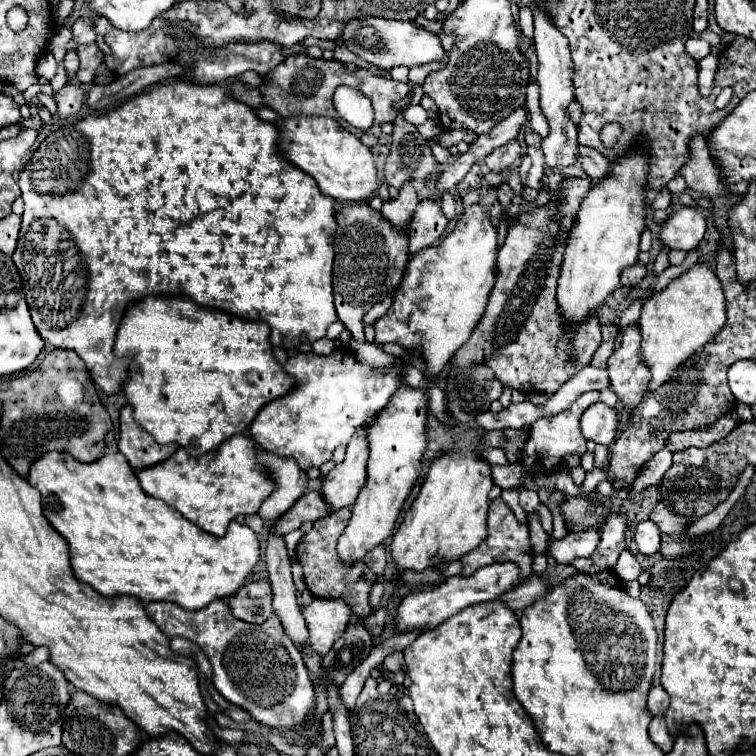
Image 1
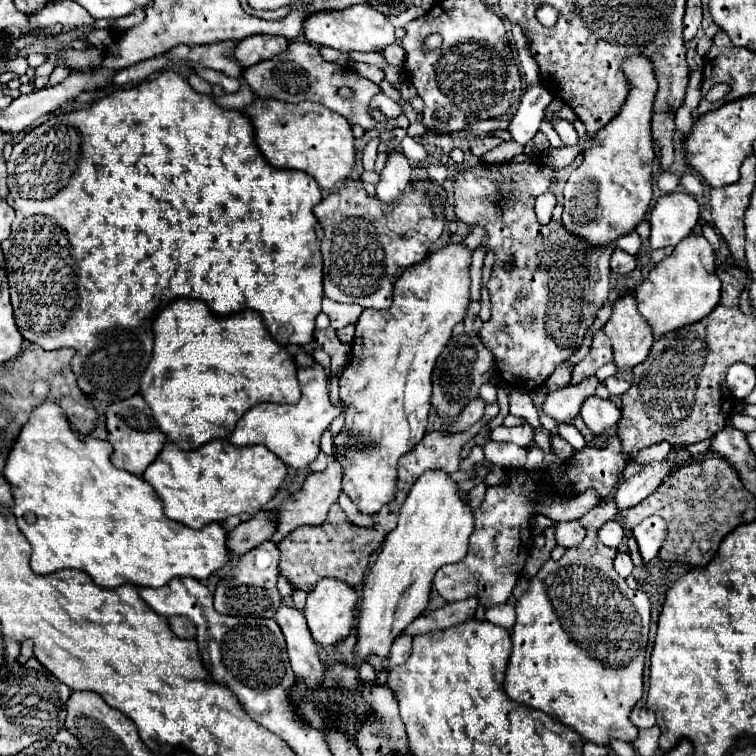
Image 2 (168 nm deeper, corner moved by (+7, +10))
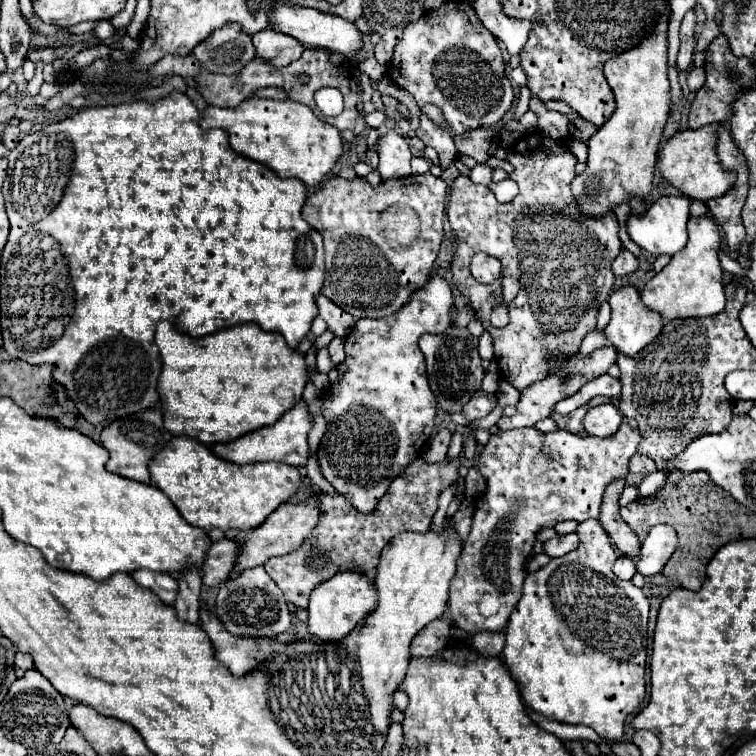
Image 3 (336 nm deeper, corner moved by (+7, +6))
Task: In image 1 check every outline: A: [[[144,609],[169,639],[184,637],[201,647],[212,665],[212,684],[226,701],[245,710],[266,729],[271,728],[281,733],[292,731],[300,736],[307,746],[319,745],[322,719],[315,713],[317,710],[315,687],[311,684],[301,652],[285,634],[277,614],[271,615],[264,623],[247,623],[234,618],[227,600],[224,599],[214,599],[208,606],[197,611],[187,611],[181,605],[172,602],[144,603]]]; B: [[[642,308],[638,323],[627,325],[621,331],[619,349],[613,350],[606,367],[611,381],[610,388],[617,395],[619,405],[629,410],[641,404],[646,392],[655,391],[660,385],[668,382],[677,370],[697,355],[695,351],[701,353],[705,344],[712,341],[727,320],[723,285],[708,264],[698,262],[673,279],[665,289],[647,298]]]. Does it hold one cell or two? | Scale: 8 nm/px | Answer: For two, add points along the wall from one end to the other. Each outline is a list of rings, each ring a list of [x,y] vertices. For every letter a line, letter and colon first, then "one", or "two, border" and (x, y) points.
A: one
B: two, border (638, 323), (641, 335), (641, 357), (650, 372), (650, 378), (645, 385), (646, 391)

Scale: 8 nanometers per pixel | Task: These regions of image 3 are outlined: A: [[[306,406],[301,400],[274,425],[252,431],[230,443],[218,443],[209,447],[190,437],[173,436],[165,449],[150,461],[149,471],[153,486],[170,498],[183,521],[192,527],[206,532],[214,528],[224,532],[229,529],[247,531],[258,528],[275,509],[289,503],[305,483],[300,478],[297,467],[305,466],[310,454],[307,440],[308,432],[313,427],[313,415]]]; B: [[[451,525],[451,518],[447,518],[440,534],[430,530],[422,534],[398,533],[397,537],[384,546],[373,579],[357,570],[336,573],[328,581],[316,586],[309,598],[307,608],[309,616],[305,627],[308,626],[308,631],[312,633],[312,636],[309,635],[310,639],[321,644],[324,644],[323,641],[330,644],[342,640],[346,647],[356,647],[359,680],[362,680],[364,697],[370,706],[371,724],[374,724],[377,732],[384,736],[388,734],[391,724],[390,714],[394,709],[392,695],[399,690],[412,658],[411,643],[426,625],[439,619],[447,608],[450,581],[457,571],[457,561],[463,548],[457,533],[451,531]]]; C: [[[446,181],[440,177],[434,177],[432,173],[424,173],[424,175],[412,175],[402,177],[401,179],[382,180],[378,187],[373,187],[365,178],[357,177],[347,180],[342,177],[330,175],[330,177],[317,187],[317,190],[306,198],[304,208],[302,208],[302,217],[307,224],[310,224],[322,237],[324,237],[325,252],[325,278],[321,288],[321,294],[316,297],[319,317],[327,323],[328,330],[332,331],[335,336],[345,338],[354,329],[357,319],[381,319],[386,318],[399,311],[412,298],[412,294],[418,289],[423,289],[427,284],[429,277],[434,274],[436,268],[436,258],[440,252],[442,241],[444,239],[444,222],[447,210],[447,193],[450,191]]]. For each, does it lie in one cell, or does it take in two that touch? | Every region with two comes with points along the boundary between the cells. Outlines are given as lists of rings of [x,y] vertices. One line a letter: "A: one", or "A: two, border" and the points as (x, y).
A: two, border (210, 447), (214, 453), (224, 460), (237, 464), (277, 461), (296, 467)
B: two, border (373, 579), (377, 595), (377, 603), (374, 610), (341, 639)
C: two, border (321, 295), (327, 296), (355, 320)

